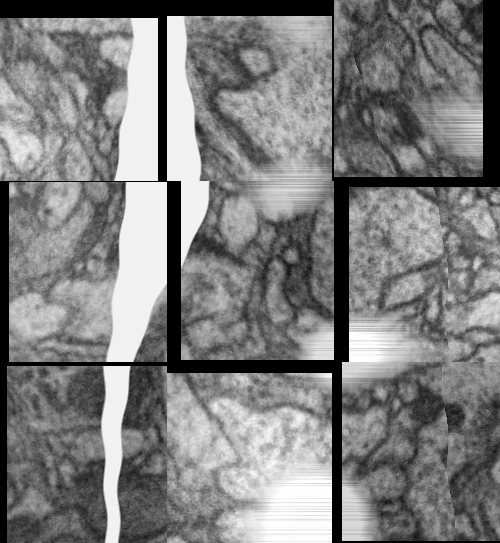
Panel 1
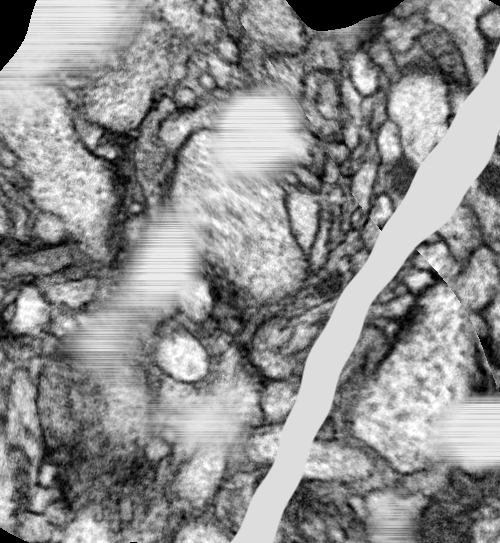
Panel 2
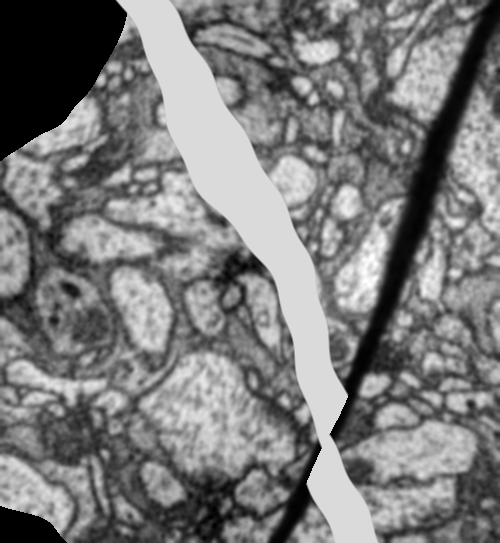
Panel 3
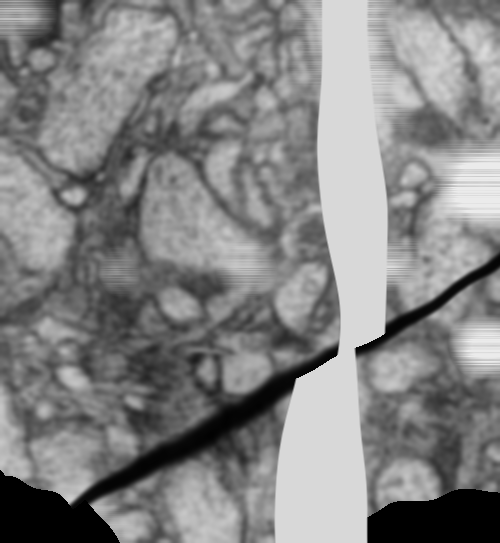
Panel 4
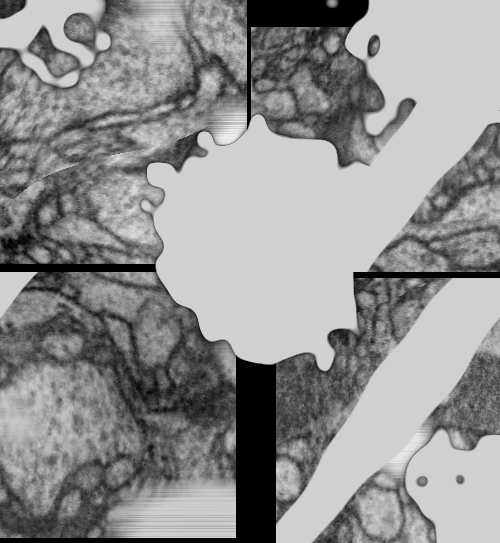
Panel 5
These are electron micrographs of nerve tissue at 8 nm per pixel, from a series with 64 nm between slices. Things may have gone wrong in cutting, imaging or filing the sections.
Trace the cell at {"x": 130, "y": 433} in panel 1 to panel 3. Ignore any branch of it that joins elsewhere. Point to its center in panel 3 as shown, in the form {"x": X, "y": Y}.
{"x": 112, "y": 402}

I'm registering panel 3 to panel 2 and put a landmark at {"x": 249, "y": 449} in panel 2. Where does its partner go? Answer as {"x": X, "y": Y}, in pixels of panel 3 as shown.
{"x": 130, "y": 285}

